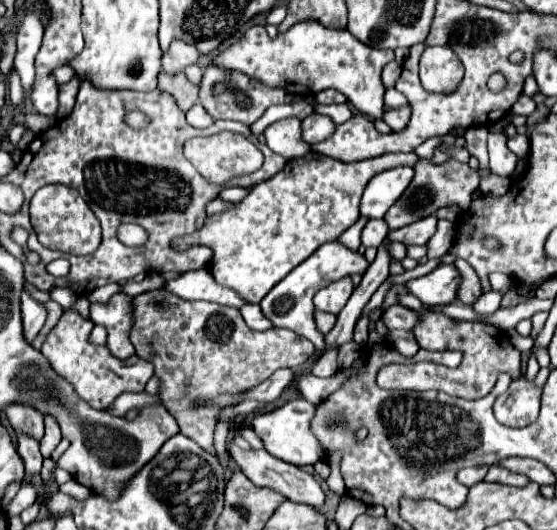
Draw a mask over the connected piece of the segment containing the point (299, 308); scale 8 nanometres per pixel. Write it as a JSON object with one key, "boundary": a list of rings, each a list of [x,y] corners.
{"boundary":[[[332,241],[332,243],[324,243],[320,245],[306,261],[302,261],[296,269],[290,271],[290,275],[286,275],[278,285],[272,287],[272,291],[260,301],[262,313],[274,323],[274,327],[286,327],[292,329],[294,333],[310,339],[316,347],[316,351],[324,351],[326,343],[324,343],[324,335],[318,333],[316,323],[314,323],[314,307],[312,307],[312,297],[316,295],[316,291],[320,291],[322,287],[342,279],[342,277],[350,277],[350,275],[362,275],[366,273],[366,269],[370,267],[370,263],[366,261],[366,257],[358,251],[348,249],[346,245],[342,245],[340,241]]]}

